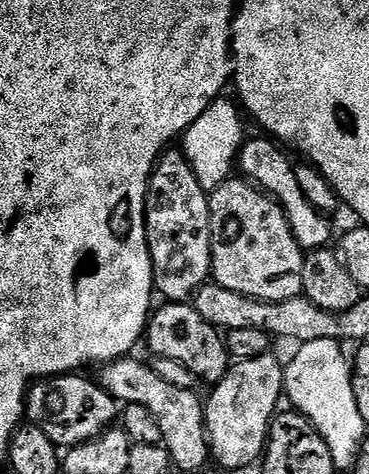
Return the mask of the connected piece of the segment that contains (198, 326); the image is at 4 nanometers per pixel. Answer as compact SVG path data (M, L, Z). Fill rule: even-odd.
M162 303L162 306L151 312L150 320L144 334L145 344L150 344L155 358L168 357L188 367L199 382L216 383L224 379L230 370L232 358L230 348L226 346L225 336L200 311L190 303Z

